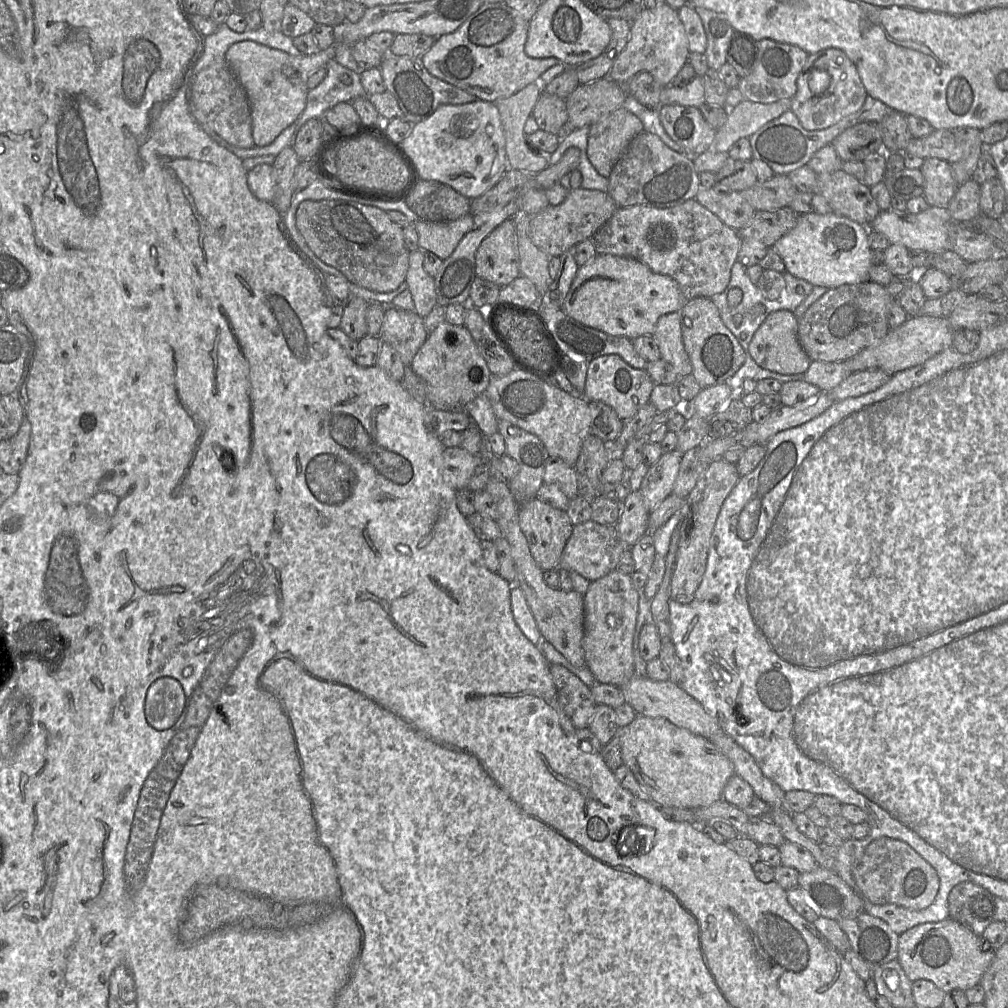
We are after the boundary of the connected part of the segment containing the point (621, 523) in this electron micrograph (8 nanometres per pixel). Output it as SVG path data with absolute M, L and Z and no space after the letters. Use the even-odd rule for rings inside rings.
M640 490L632 491L621 502L621 513L615 524L619 537L627 548L633 546L643 535L649 532L650 512L645 506Z

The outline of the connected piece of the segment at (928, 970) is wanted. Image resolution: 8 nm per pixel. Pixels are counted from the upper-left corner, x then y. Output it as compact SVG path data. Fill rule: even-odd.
M951 918L919 924L898 939L897 960L908 979L929 980L945 993L966 991L979 984L994 957L995 950L988 948L982 937Z

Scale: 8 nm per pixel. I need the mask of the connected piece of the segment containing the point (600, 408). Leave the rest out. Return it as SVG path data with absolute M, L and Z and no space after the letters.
M589 401L591 415L591 434L603 442L611 442L617 438L623 427L616 412L608 405L599 401Z

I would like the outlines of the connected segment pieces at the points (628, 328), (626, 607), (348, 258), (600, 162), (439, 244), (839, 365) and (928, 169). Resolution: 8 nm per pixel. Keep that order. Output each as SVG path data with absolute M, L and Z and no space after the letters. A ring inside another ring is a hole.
M596 254L580 266L560 309L577 322L612 336L633 340L639 336L652 335L656 323L664 314L679 312L684 303L678 283L668 275L653 272L642 262L612 254Z
M615 569L590 583L584 595L584 637L582 647L585 652L586 666L596 682L622 686L635 676L633 639L639 607L639 592L632 583L631 575Z
M341 199L304 200L296 211L296 228L310 250L324 263L342 272L352 283L374 292L391 292L405 281L409 268L410 251L407 249L403 228L393 222L380 208Z
M621 107L590 126L587 156L596 171L608 178L632 139L643 131L641 120Z
M468 213L449 222L431 222L419 219L414 225L418 233L420 249L430 251L441 260L445 260L472 229L473 215Z
M811 361L803 379L817 386L821 392L829 392L838 386L850 372L843 362Z
M926 158L920 170L924 177L923 196L928 205L946 210L959 187L951 163L939 158Z

